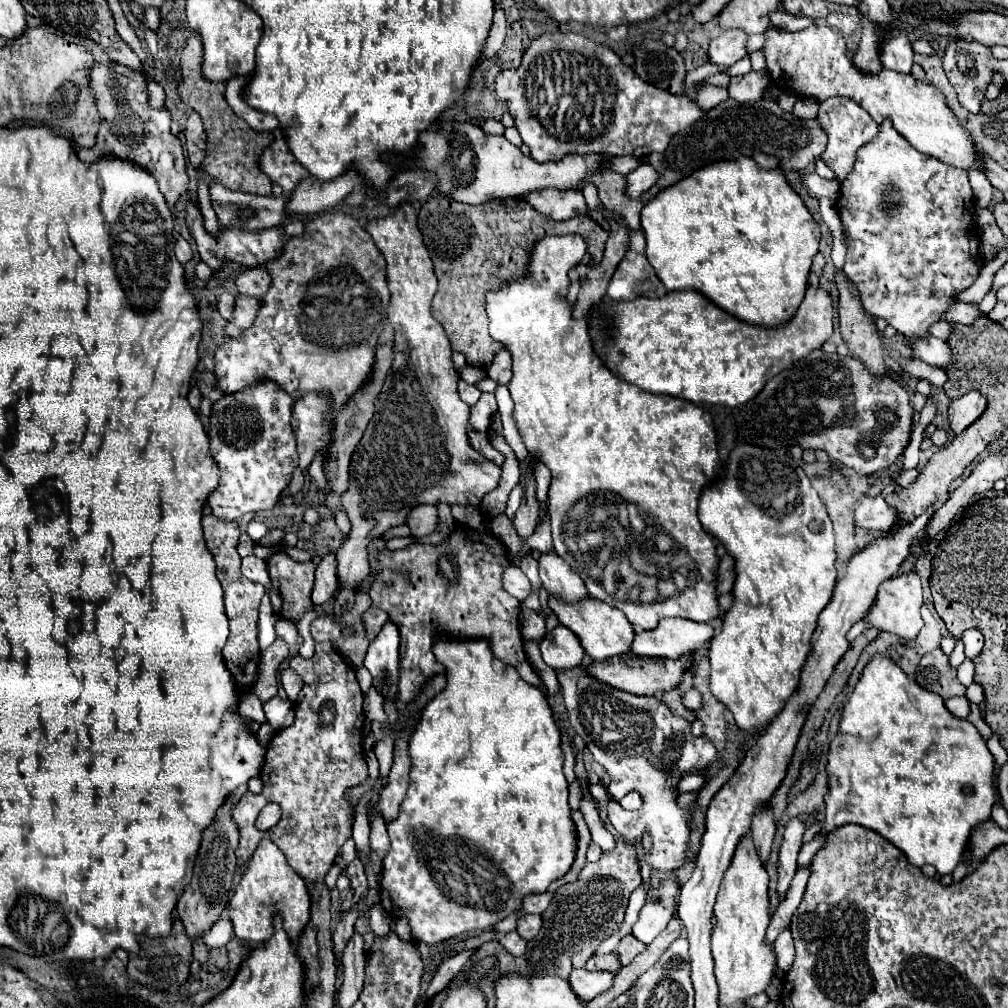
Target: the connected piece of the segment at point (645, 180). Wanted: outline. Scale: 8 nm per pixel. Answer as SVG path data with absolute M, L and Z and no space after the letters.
M641 162L637 170L627 174L627 194L629 196L639 196L643 192L647 192L655 182L657 182L657 172L653 166L649 166L647 162Z

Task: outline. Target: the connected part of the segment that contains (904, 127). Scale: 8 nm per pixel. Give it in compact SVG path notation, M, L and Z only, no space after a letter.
M813 24L801 32L769 28L763 52L771 82L781 90L817 98L819 102L827 100L829 96L851 98L863 106L877 124L881 124L885 118L891 118L895 130L903 134L919 152L959 170L983 172L981 160L985 158L985 152L979 148L979 144L975 144L971 132L963 128L959 120L955 120L955 114L951 112L943 92L939 92L933 84L915 80L911 74L899 74L887 68L875 76L861 74L853 66L839 30L823 24Z

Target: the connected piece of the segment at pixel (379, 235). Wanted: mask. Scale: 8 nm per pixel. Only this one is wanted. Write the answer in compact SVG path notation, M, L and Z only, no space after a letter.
M401 202L399 208L391 216L369 222L367 232L371 234L375 246L383 252L385 262L387 262L387 284L391 290L387 318L395 330L395 342L393 342L391 372L387 374L383 390L379 394L377 412L371 418L359 446L353 452L351 466L349 466L349 490L341 496L343 508L353 528L351 528L349 538L337 548L337 562L339 562L337 572L339 572L339 582L341 582L341 590L337 592L335 606L333 606L333 612L337 616L351 610L351 606L355 604L357 592L365 590L367 582L373 576L367 544L377 534L383 534L391 530L393 526L405 524L411 508L419 504L437 504L437 502L445 502L449 506L469 504L471 498L481 500L485 494L495 490L501 480L501 466L491 464L487 458L475 452L475 448L467 440L469 406L457 394L459 374L455 372L453 362L451 362L449 338L443 326L431 316L431 302L437 292L437 278L433 272L429 252L417 228L415 208L409 202Z

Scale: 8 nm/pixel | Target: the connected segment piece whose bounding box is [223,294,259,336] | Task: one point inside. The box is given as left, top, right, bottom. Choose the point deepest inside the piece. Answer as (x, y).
(244, 308)

